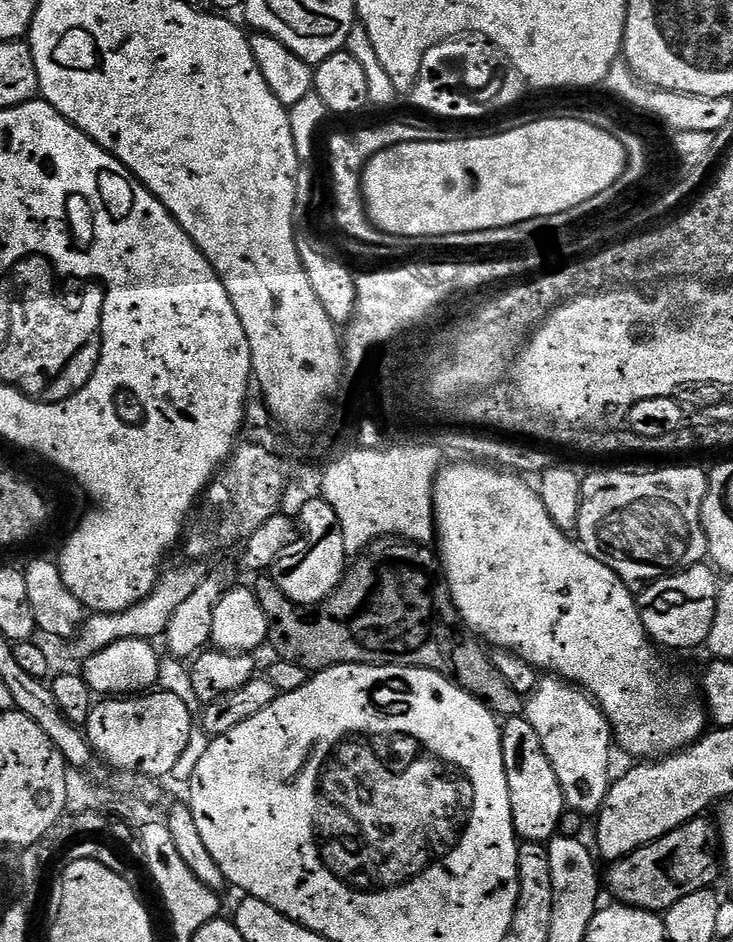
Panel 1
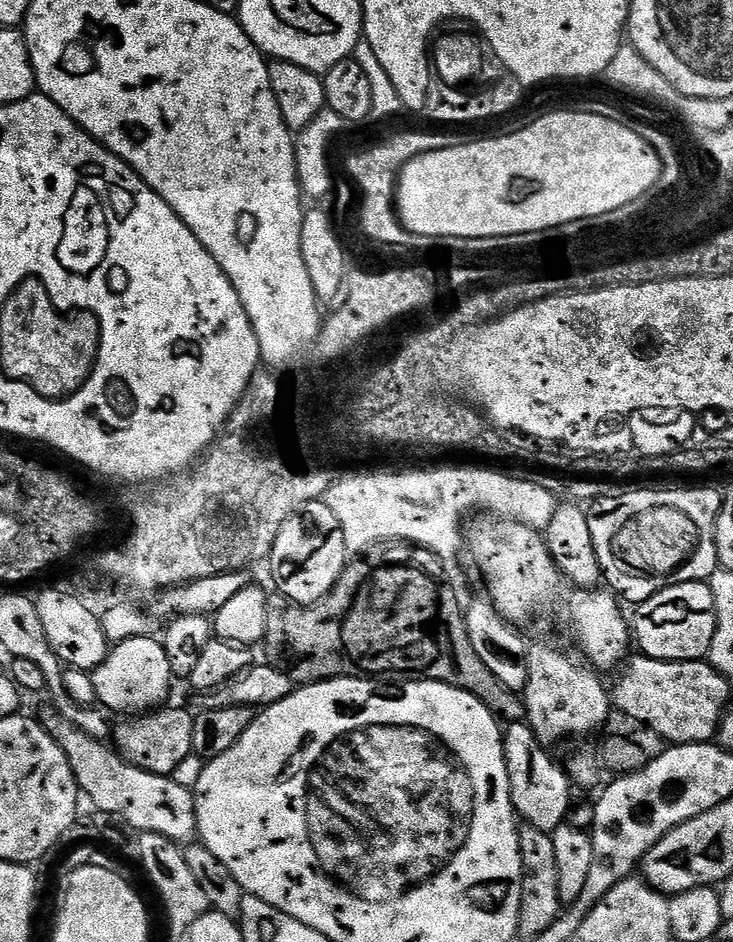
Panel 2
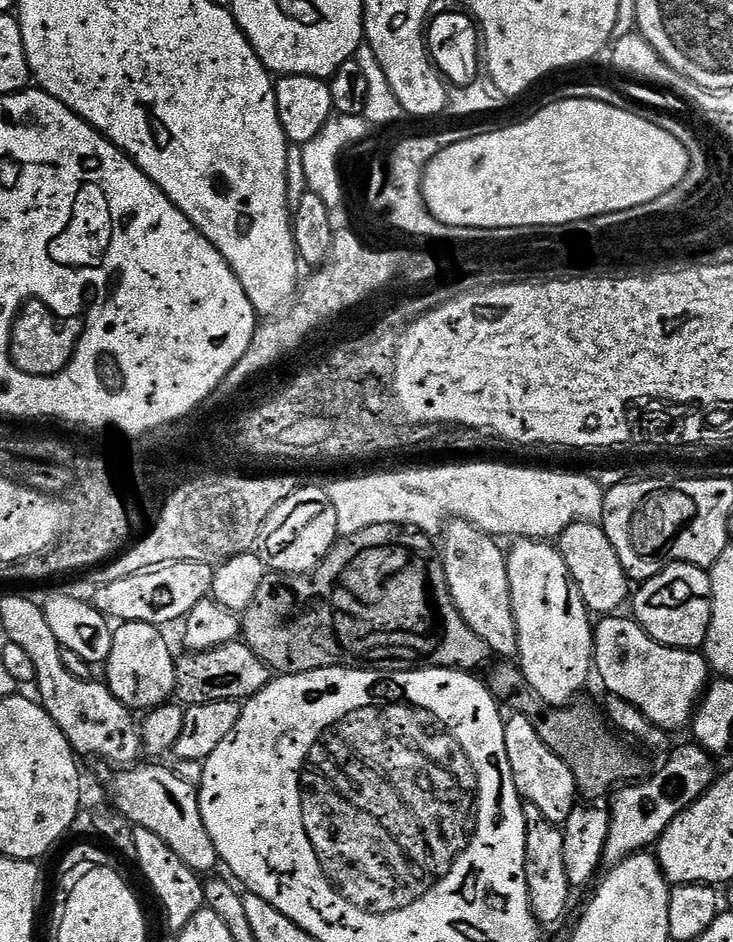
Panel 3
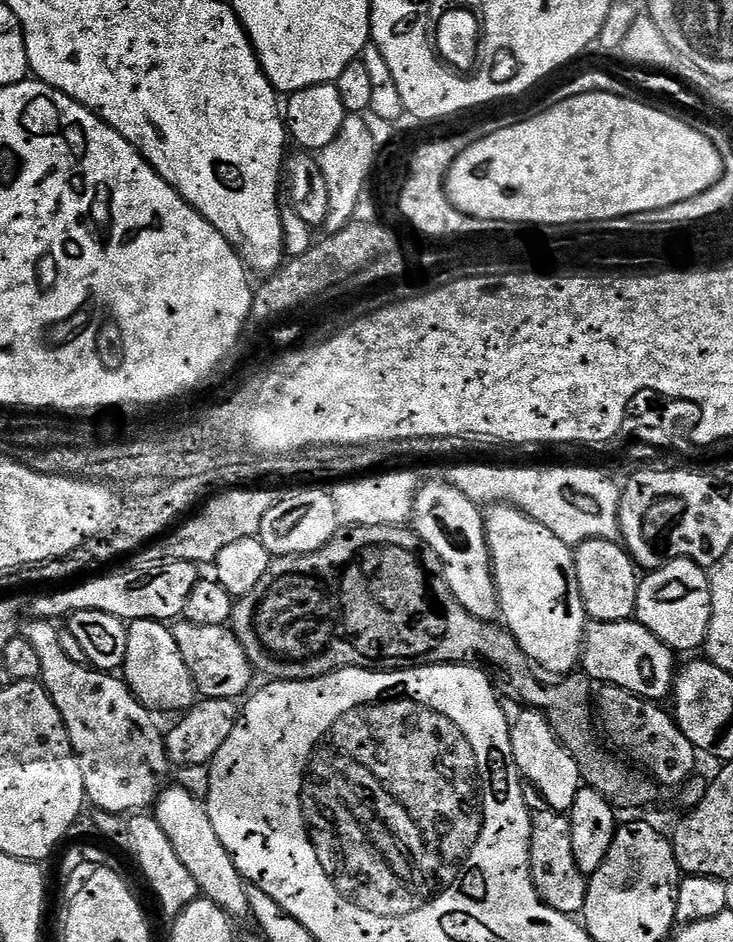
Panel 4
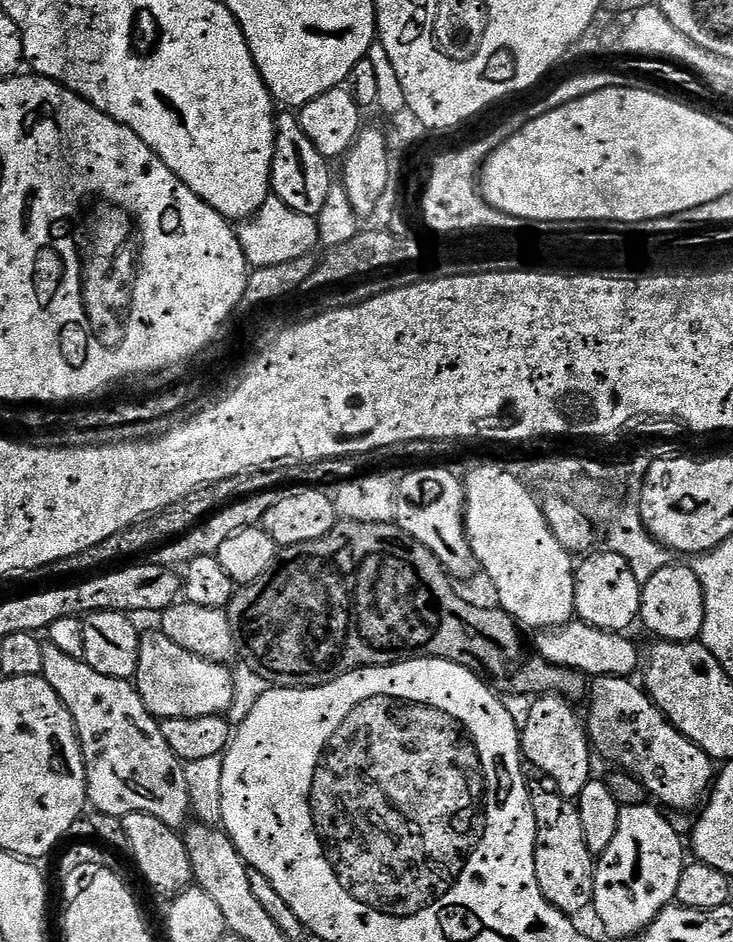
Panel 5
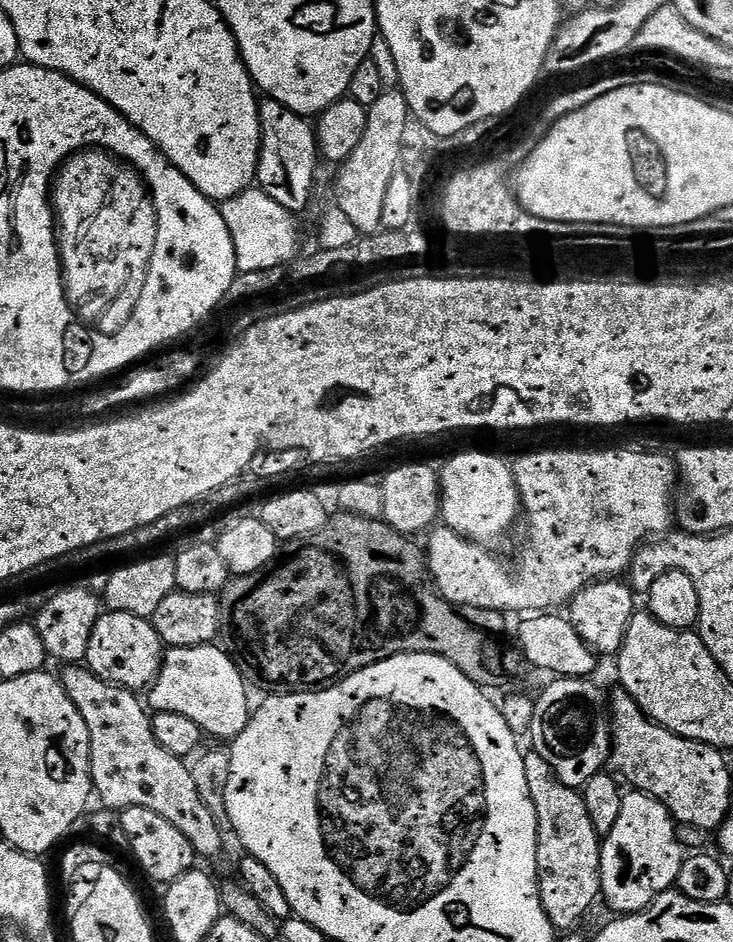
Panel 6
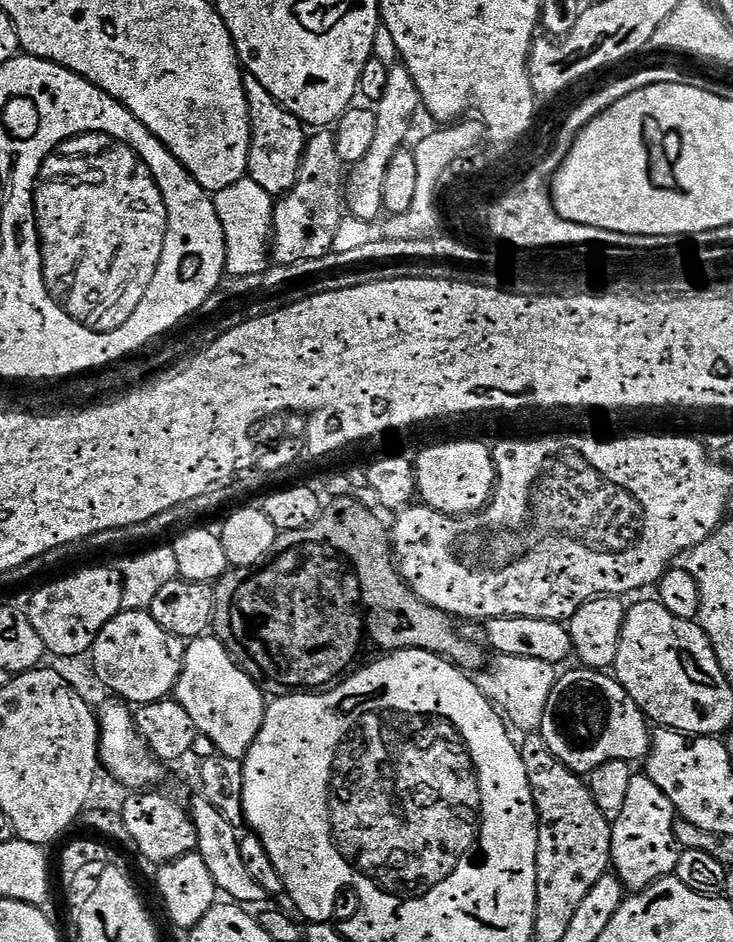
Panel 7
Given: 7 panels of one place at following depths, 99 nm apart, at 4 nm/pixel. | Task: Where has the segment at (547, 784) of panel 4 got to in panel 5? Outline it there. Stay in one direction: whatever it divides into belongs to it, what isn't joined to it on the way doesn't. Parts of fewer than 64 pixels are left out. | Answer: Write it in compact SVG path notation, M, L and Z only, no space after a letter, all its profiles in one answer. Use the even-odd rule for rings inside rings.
M545 694L531 701L532 709L522 720L520 747L522 756L531 767L543 772L555 782L556 789L569 798L579 797L586 782L593 779L594 749L588 739L585 721L575 712L573 705L563 696Z

